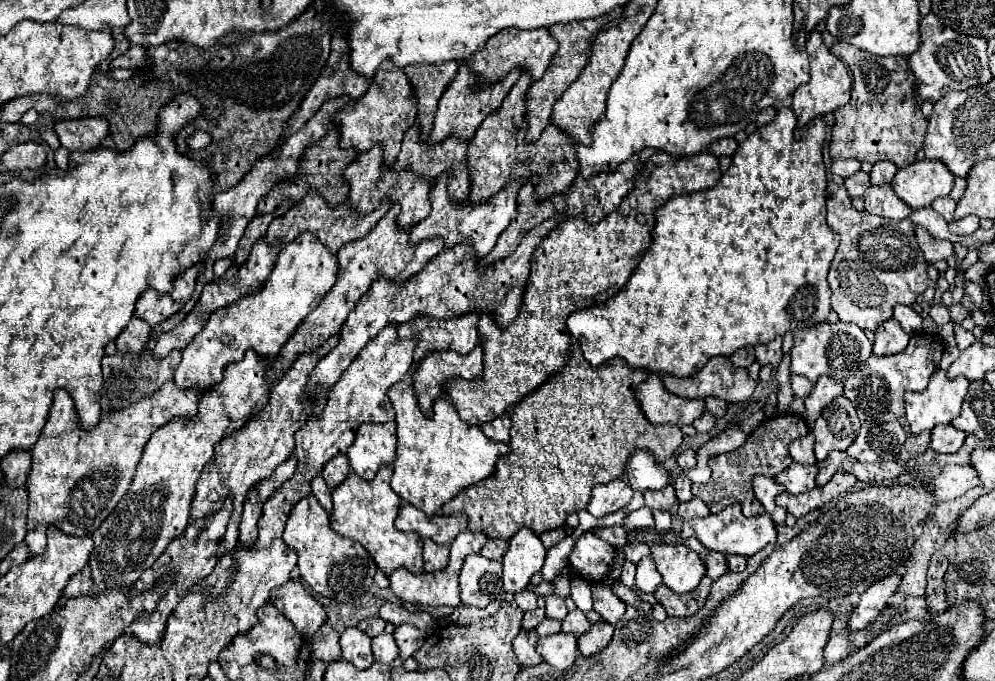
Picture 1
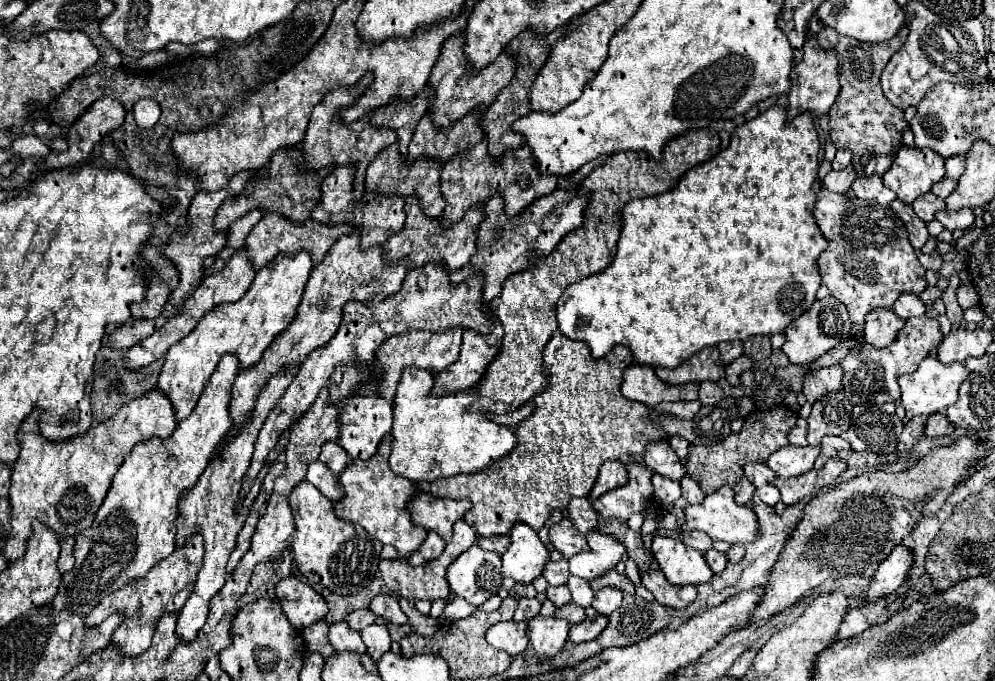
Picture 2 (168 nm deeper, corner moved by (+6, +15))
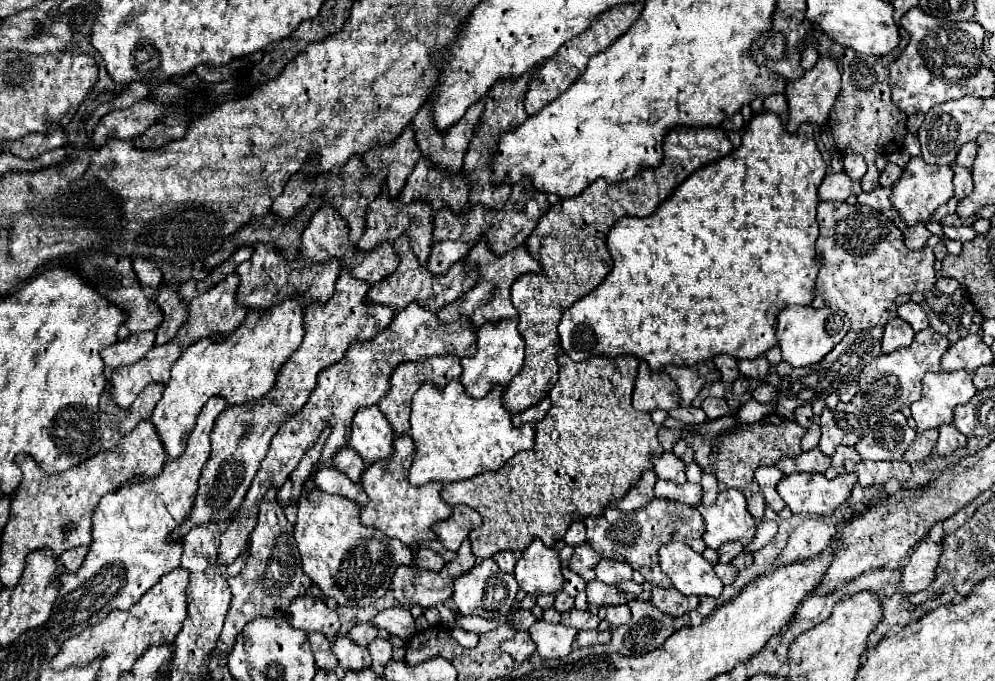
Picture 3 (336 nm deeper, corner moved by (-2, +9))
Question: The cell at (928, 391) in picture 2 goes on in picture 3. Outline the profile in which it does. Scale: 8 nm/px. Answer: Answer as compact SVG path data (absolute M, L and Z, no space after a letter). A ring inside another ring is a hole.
M962 371L928 373L922 379L922 397L910 405L918 429L936 429L954 421L954 407L968 403L976 393L972 375Z

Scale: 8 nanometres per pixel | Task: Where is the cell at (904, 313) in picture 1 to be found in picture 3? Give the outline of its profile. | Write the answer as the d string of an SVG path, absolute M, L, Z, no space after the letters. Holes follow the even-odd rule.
M906 303L906 305L900 305L900 307L898 307L898 317L902 317L904 321L908 321L910 327L914 327L916 333L930 327L928 315L926 315L926 311L924 311L918 303Z

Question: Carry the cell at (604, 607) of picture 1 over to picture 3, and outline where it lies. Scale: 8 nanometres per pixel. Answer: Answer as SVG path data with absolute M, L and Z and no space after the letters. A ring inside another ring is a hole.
M612 605L612 607L604 607L602 609L602 619L606 619L612 629L626 625L630 621L630 607L628 605Z

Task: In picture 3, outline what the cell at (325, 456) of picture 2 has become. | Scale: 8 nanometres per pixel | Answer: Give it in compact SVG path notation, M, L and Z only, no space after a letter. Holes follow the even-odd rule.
M340 447L338 453L332 457L332 467L338 469L340 473L344 473L350 481L360 483L360 475L364 471L364 461L350 447Z

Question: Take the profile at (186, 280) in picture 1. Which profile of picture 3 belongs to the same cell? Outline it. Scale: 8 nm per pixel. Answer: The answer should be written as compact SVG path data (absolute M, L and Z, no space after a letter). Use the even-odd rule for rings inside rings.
M134 259L132 265L144 287L144 293L148 295L148 299L154 299L162 285L162 271L148 259Z

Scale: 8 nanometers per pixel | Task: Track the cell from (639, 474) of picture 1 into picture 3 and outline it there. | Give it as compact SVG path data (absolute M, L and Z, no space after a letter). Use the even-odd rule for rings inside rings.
M654 497L648 505L622 513L616 507L606 507L600 517L586 517L586 541L590 547L600 555L608 559L620 559L634 567L634 571L640 571L646 581L658 587L670 587L670 579L666 573L662 573L658 565L658 549L668 541L682 541L690 545L694 551L702 553L706 549L706 543L702 539L704 521L700 519L700 513L696 509L688 509L686 505L674 505L670 501Z

